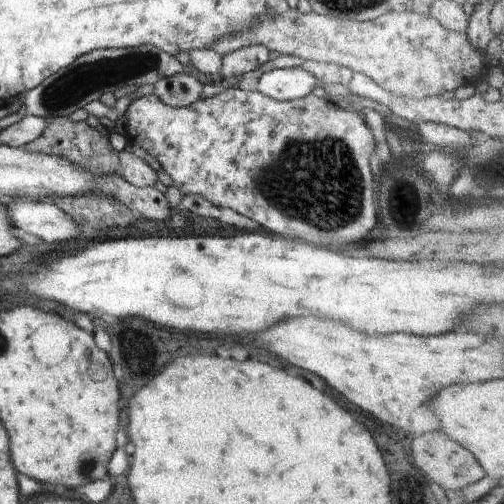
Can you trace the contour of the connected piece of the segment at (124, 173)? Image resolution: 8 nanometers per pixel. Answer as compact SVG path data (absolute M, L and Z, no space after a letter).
M122 149L118 154L118 173L134 188L154 186L158 180L157 172L148 162L134 153Z

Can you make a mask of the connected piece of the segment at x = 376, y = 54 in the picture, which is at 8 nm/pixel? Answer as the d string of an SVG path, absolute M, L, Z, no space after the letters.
M288 9L274 18L264 17L256 26L242 30L238 34L232 34L228 38L222 38L214 42L212 50L221 55L230 54L242 47L262 45L269 51L279 52L280 55L290 54L298 56L302 60L315 60L327 62L350 68L354 73L362 73L372 78L378 86L388 90L394 96L415 98L422 100L428 96L440 97L444 92L455 91L464 84L475 84L484 81L490 64L488 57L480 49L475 49L468 42L468 38L462 32L454 32L444 28L432 15L420 14L412 11L386 12L382 18L370 20L370 22L354 22L354 20L342 20L320 16L315 12L302 13L298 9Z

